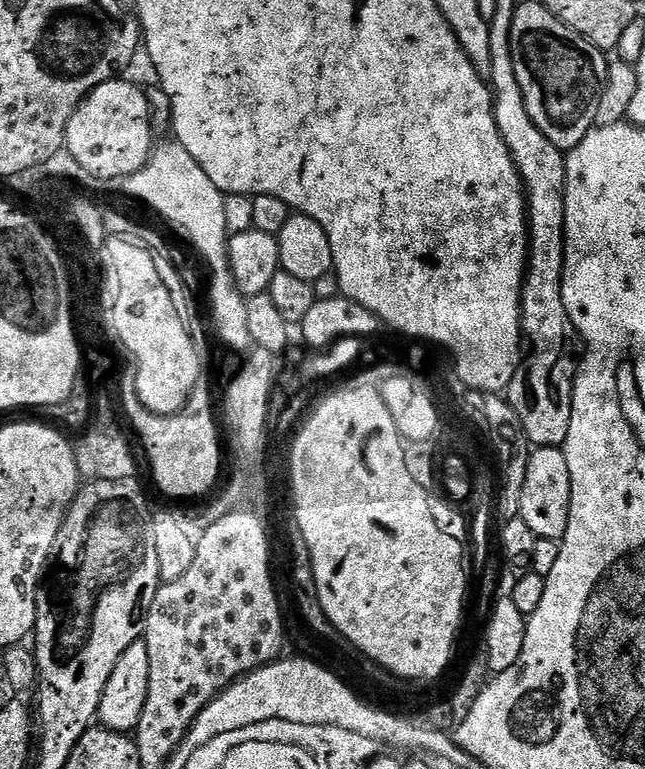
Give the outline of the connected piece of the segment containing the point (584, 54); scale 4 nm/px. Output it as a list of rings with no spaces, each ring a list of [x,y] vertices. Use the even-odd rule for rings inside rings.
[[[540,2],[517,3],[509,42],[514,74],[534,126],[556,148],[577,148],[595,125],[595,106],[609,65],[605,53],[558,22],[558,18],[554,18],[554,14],[550,14]]]

